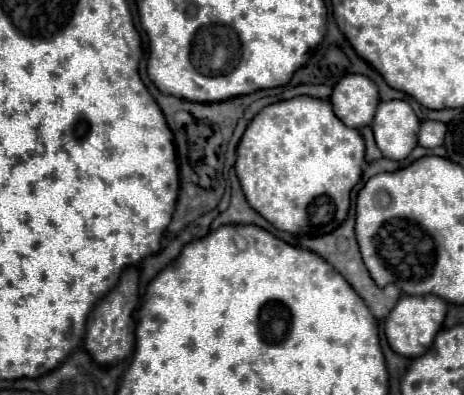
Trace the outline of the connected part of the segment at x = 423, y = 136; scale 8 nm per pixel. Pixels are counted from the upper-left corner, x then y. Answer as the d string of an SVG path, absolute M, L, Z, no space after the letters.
M421 122L421 132L419 132L419 144L425 148L437 148L443 144L445 138L445 124L441 122Z

